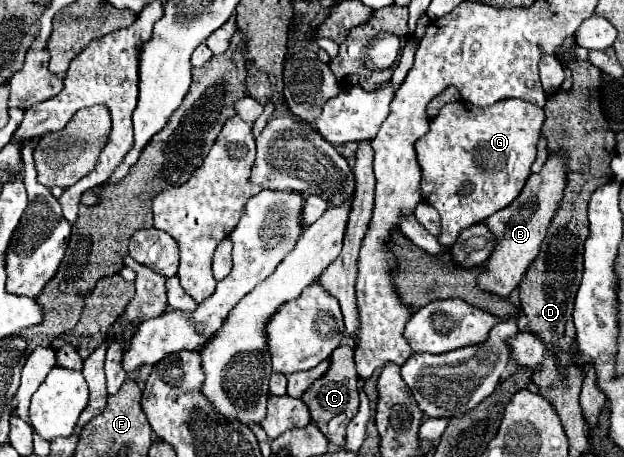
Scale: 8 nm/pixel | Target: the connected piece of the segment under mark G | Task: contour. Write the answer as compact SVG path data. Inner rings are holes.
M506 99L492 107L476 107L460 101L448 103L448 107L440 109L440 115L430 123L430 131L416 143L416 153L422 169L422 197L442 217L442 233L438 237L442 247L452 247L462 229L482 223L486 217L508 207L520 195L536 159L536 143L542 123L544 109L520 99Z

